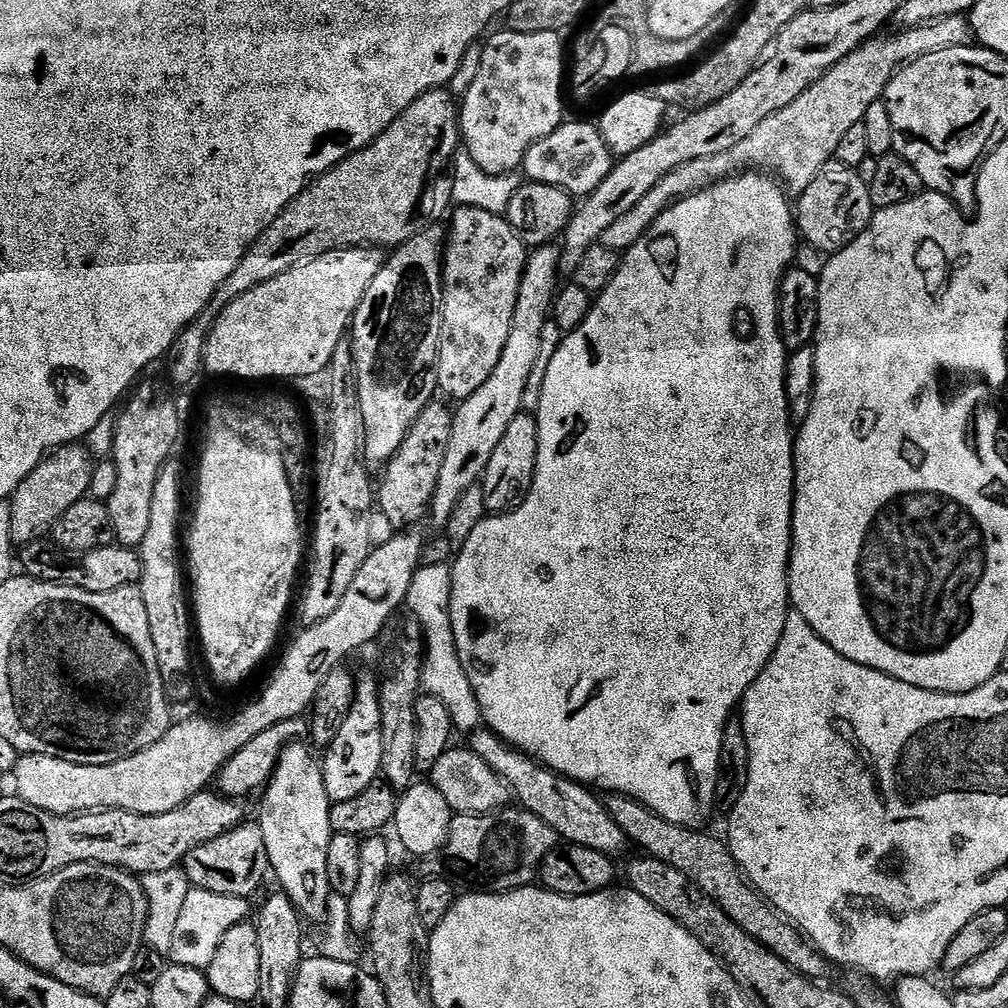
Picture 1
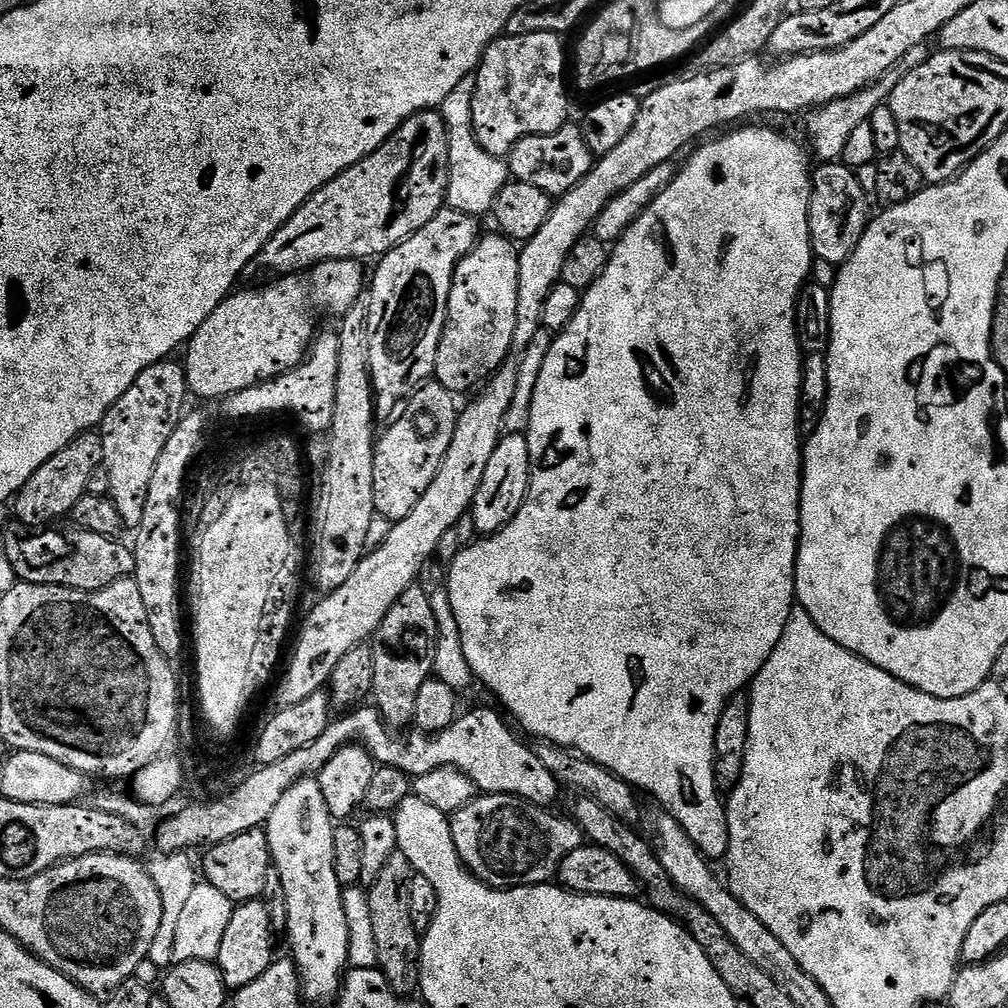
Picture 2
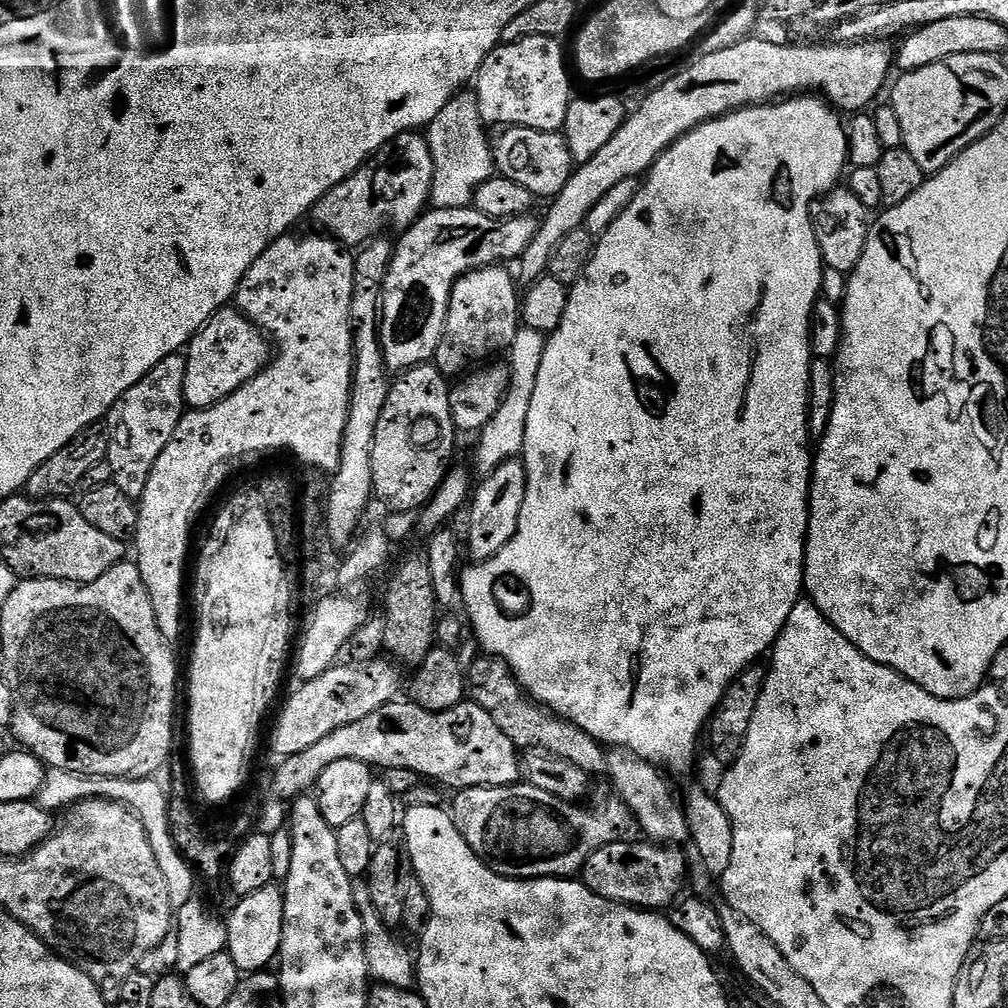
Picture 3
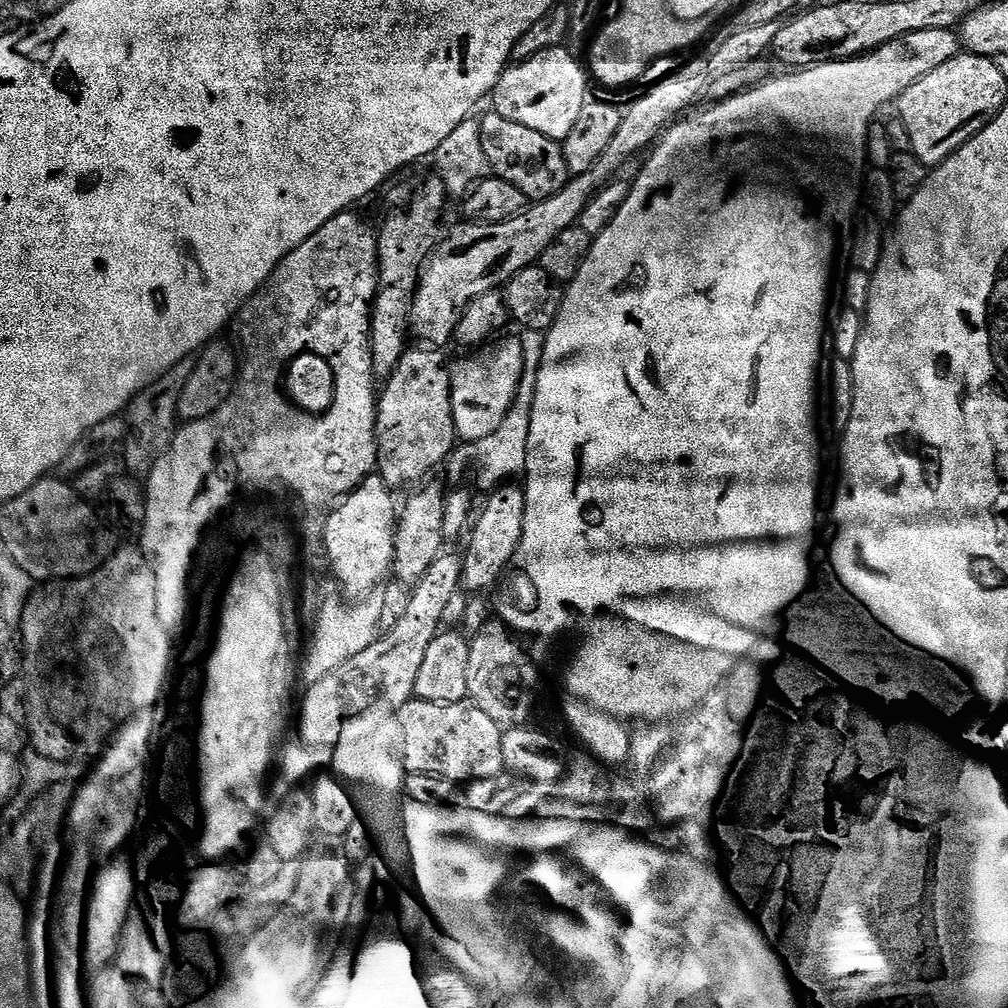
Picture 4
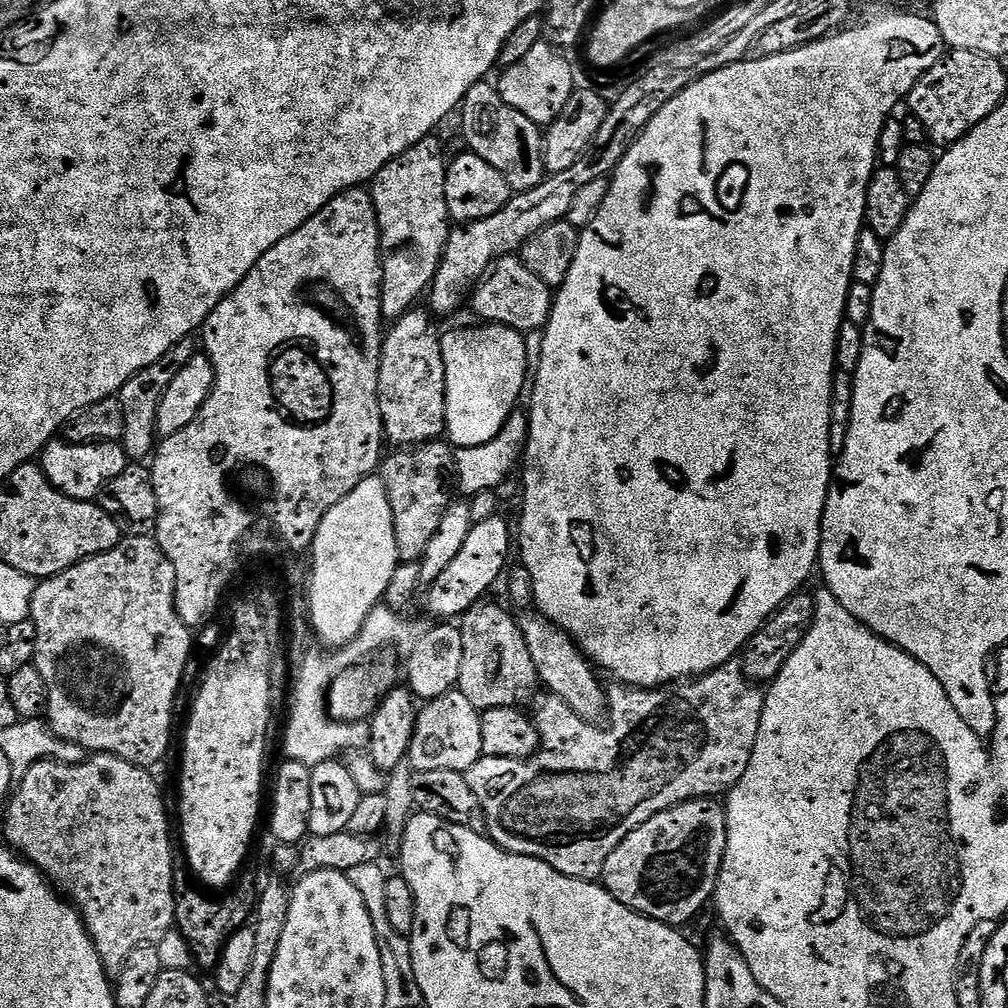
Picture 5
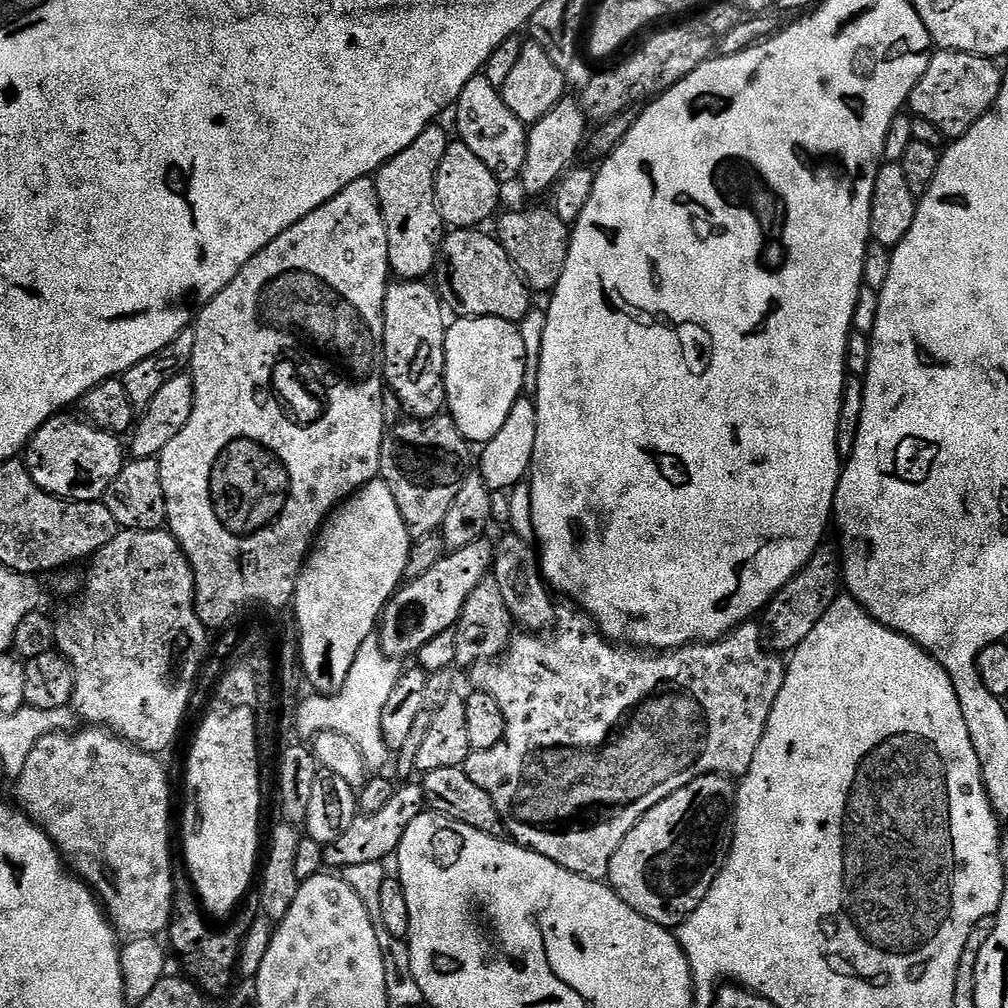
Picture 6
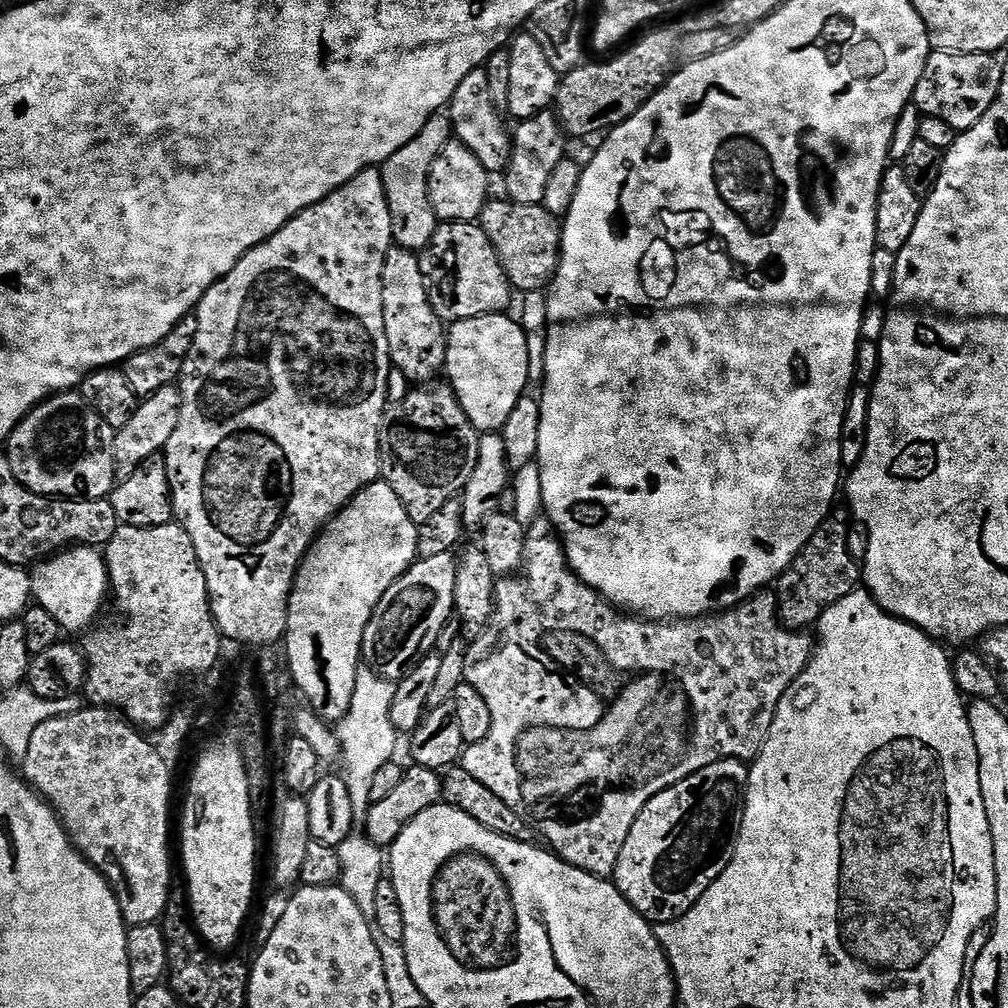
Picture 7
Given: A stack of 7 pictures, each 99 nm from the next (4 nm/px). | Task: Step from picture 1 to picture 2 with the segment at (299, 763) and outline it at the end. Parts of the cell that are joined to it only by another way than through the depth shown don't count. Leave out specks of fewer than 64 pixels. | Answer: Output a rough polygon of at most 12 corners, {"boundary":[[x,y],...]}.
{"boundary":[[319,779],[294,782],[266,825],[286,935],[309,1000],[349,965],[334,818]]}

